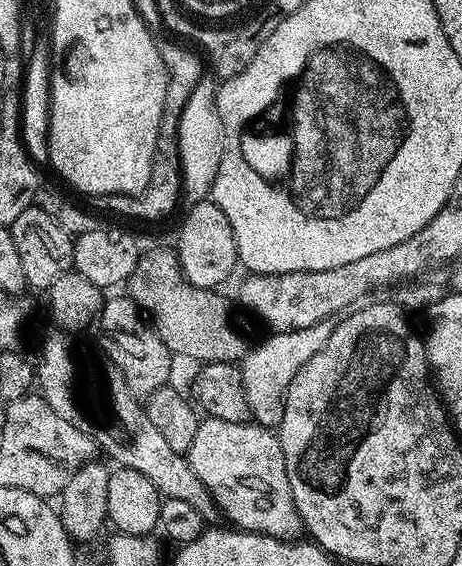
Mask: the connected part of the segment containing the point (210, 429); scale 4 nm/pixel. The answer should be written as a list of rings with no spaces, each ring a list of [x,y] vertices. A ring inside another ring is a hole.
[[[201,418],[198,425],[198,433],[194,433],[194,442],[190,445],[190,449],[186,453],[188,464],[194,469],[194,473],[198,475],[198,481],[202,481],[202,485],[206,487],[210,493],[210,497],[215,501],[221,516],[225,515],[227,522],[233,528],[242,531],[257,531],[260,535],[269,535],[275,539],[290,539],[295,540],[296,534],[301,534],[302,524],[300,514],[294,505],[294,497],[290,493],[290,481],[286,477],[286,461],[282,457],[282,445],[280,444],[279,434],[275,430],[262,427],[255,421],[239,423],[238,421],[218,421],[217,419]]]

